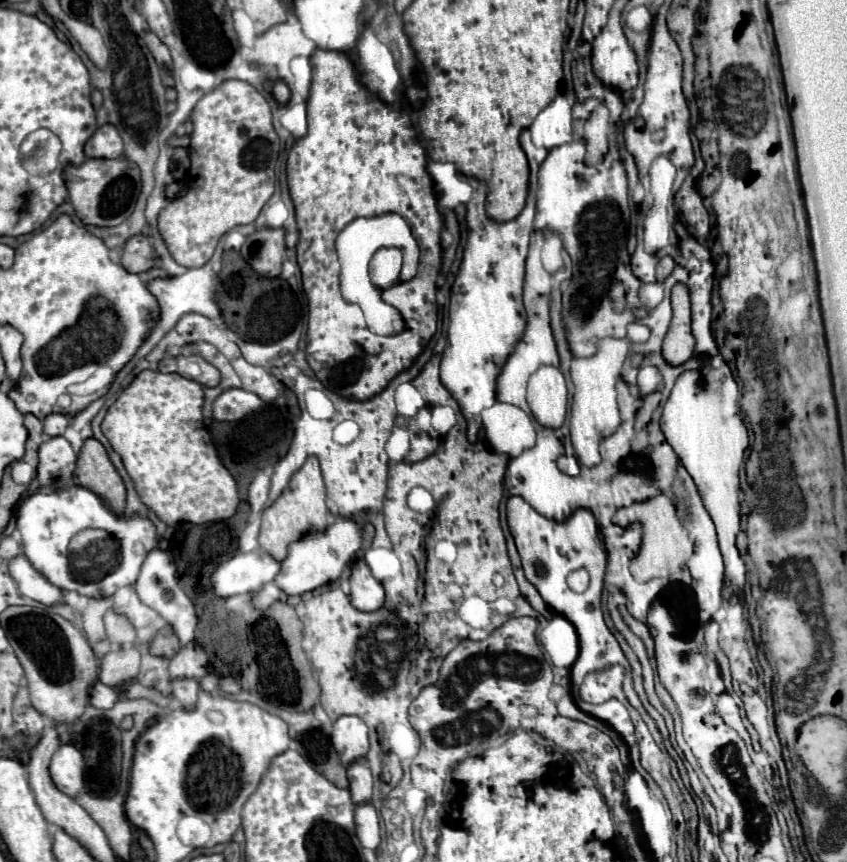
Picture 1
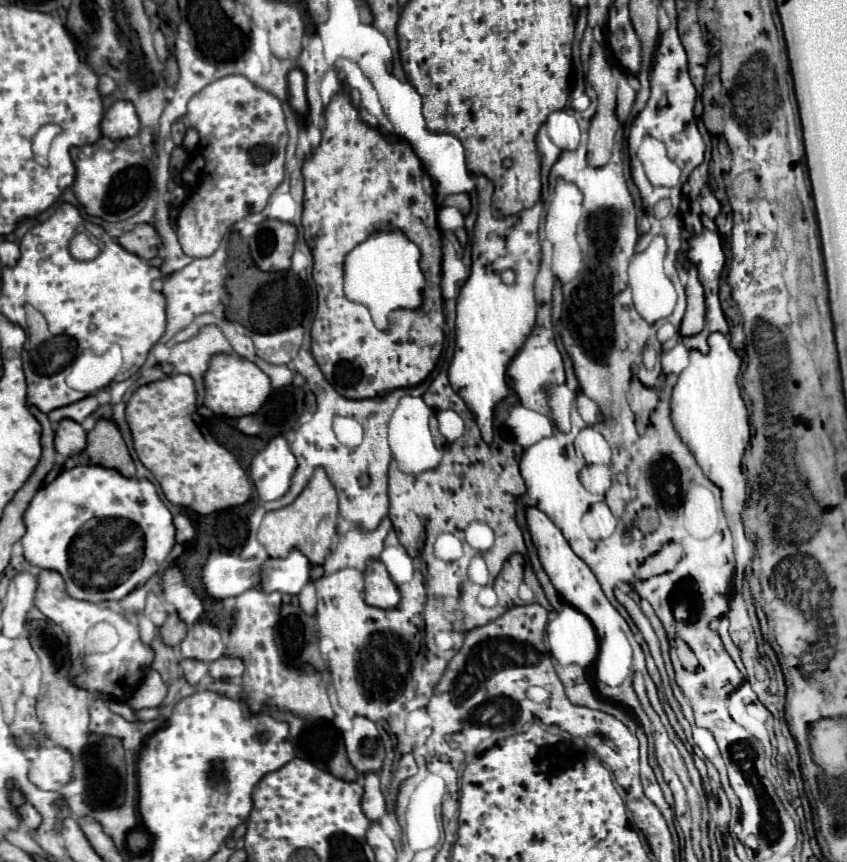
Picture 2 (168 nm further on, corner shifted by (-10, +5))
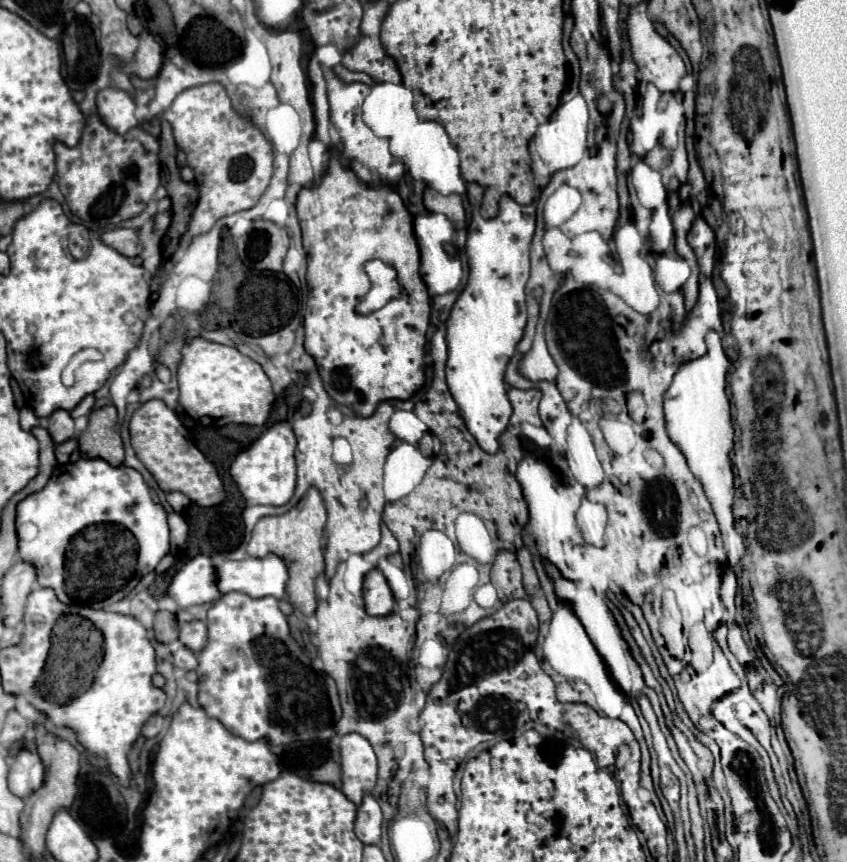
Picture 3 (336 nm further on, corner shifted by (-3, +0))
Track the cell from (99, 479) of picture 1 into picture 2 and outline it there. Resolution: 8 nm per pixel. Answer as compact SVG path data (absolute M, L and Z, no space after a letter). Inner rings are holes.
M99 420L87 434L87 448L83 452L83 458L87 464L113 468L127 478L135 476L135 464L117 426L111 420Z

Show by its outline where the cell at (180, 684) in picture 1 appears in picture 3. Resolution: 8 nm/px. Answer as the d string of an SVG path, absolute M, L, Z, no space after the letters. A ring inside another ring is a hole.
M180 645L180 647L174 651L174 665L176 665L176 667L182 667L182 669L186 669L186 671L192 671L192 669L198 667L198 659L196 659L196 655L194 655L188 647Z

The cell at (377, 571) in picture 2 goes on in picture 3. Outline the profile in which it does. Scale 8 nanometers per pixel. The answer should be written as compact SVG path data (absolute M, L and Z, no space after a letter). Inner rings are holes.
M372 569L364 579L364 601L368 615L388 615L394 607L394 595L382 571Z

